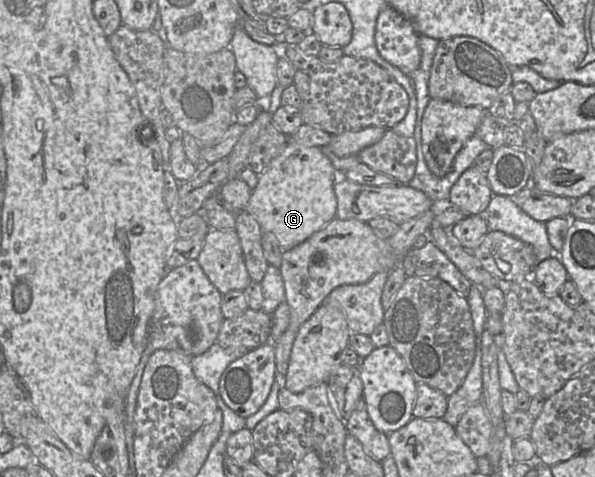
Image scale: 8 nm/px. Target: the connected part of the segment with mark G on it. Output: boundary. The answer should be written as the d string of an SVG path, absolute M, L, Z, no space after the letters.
M287 143L282 153L259 174L247 207L263 232L272 232L283 251L299 245L337 216L334 184L339 179L330 159L320 147Z

